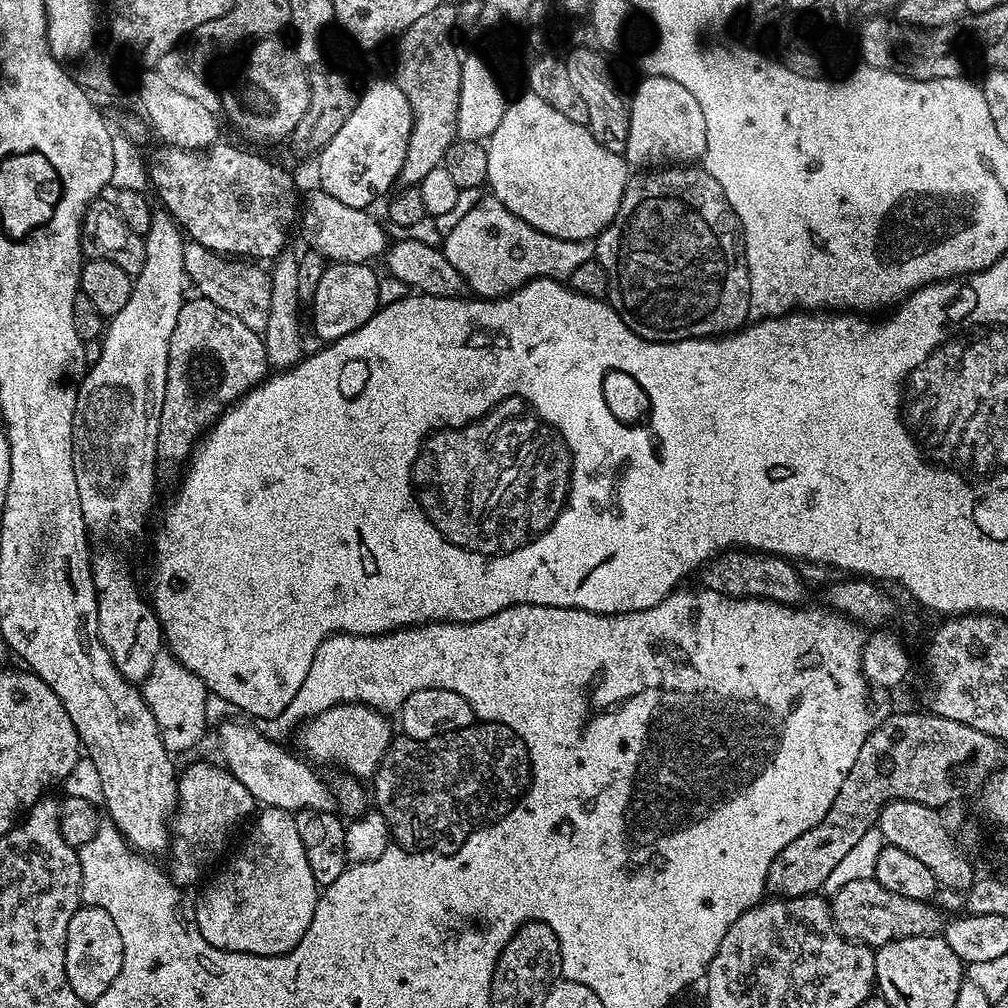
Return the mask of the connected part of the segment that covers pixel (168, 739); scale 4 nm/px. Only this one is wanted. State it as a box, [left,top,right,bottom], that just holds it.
[142,652,208,753]

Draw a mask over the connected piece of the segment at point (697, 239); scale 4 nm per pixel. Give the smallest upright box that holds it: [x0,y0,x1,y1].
[595,166,750,340]

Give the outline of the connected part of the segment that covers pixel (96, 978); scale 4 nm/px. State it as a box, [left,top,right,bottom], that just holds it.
[66,904,122,1006]

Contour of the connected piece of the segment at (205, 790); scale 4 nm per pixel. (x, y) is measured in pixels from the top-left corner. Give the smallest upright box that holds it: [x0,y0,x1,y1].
[166,764,258,886]

